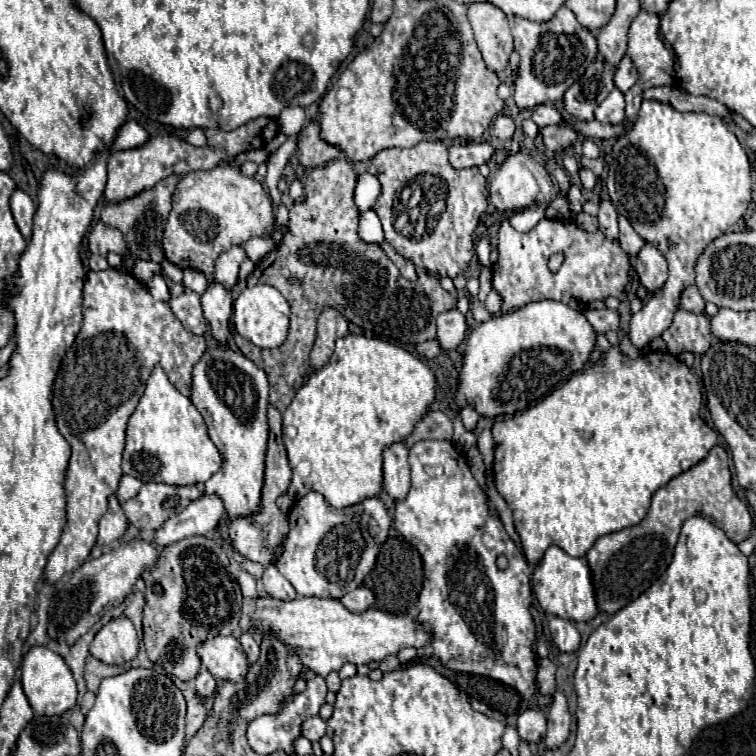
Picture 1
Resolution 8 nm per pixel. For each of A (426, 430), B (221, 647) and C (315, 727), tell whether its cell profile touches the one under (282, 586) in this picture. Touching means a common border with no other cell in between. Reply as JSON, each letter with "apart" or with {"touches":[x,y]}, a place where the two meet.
{"A":"apart","B":"apart","C":"apart"}

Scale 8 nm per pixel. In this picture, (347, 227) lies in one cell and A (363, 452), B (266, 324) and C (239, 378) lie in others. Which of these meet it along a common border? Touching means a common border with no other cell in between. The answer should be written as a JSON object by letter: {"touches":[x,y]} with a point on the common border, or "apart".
{"A":{"touches":[382,340]},"B":{"touches":[288,317]},"C":{"touches":[263,371]}}

